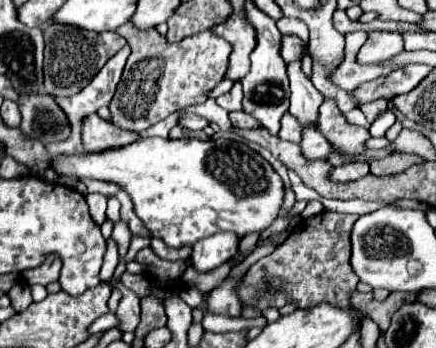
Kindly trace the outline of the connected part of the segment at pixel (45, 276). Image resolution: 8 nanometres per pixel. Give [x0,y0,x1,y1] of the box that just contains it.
[21,253,63,285]

